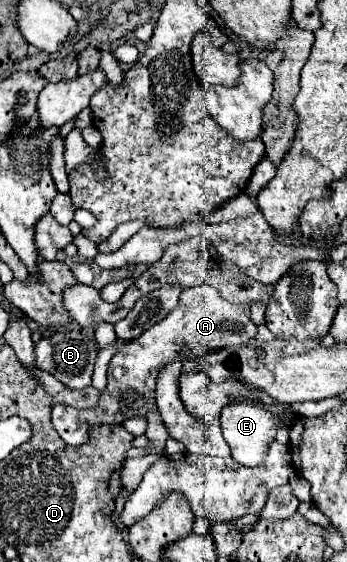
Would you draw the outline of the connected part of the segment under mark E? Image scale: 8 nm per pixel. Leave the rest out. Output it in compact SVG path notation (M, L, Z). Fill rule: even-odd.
M228 404L228 408L224 408L222 416L220 416L220 424L222 424L222 432L224 438L232 450L232 458L248 468L260 466L268 454L268 446L272 444L278 428L282 428L284 424L280 424L280 416L270 412L270 410L262 410L258 406L250 406L250 404Z

